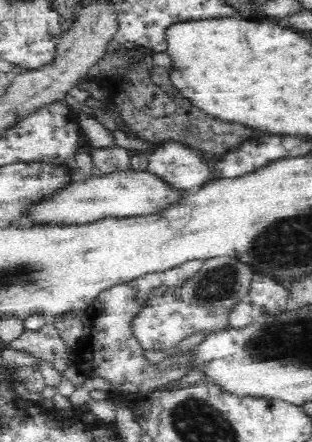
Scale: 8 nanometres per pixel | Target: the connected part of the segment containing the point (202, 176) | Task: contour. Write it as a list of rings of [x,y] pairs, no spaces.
[[[168,141],[148,156],[147,171],[177,192],[199,188],[209,181],[209,166],[195,148]]]

